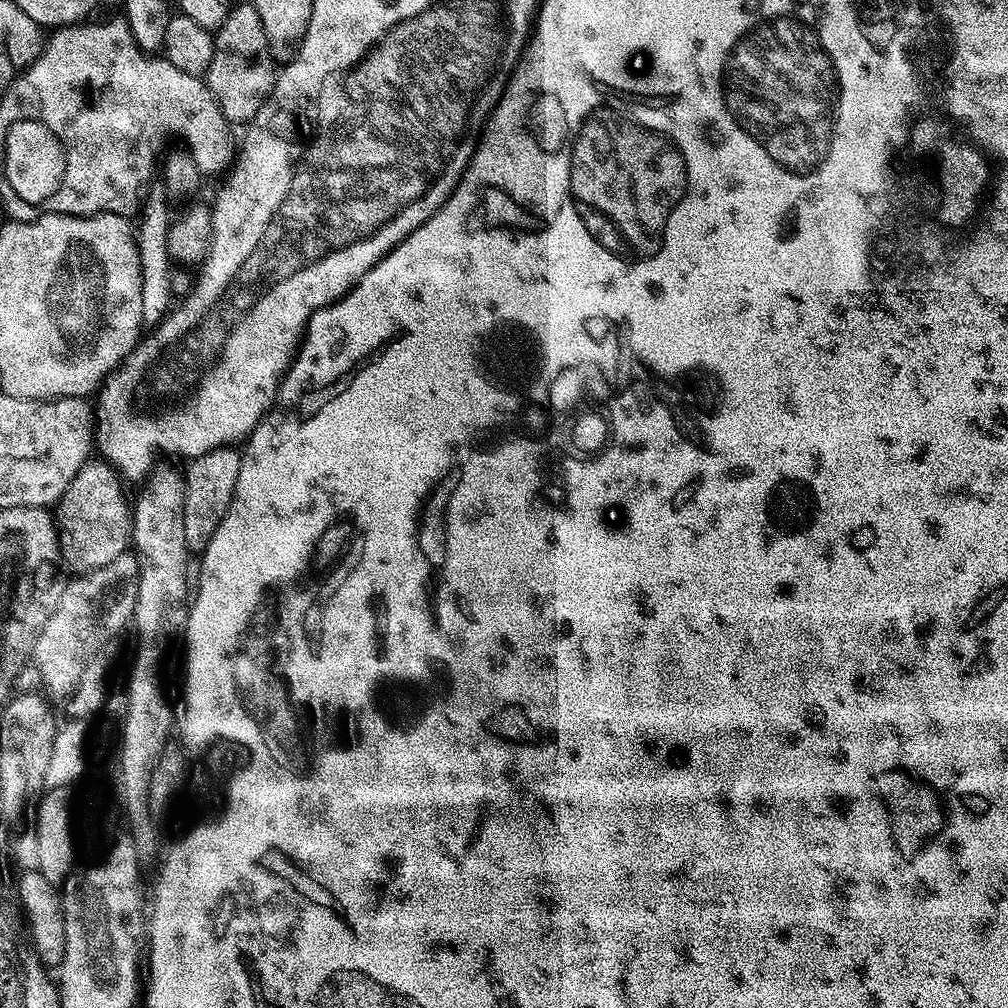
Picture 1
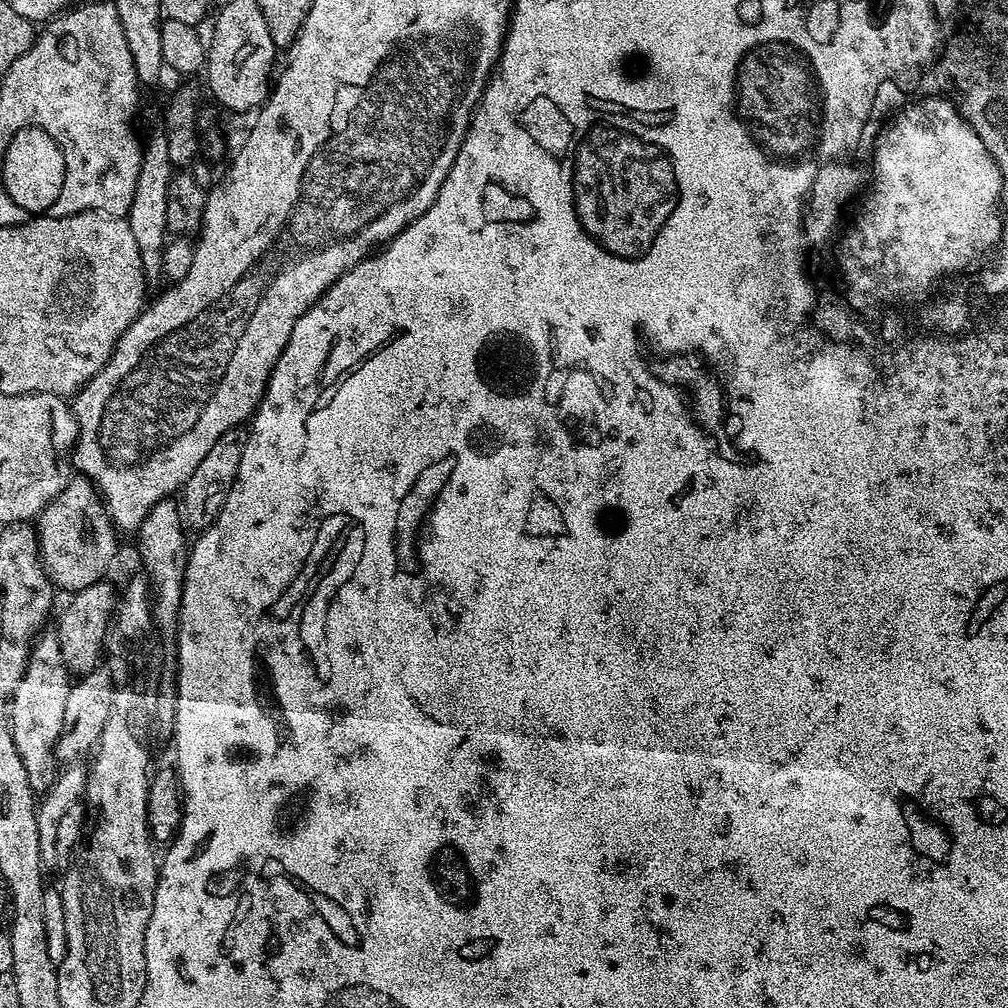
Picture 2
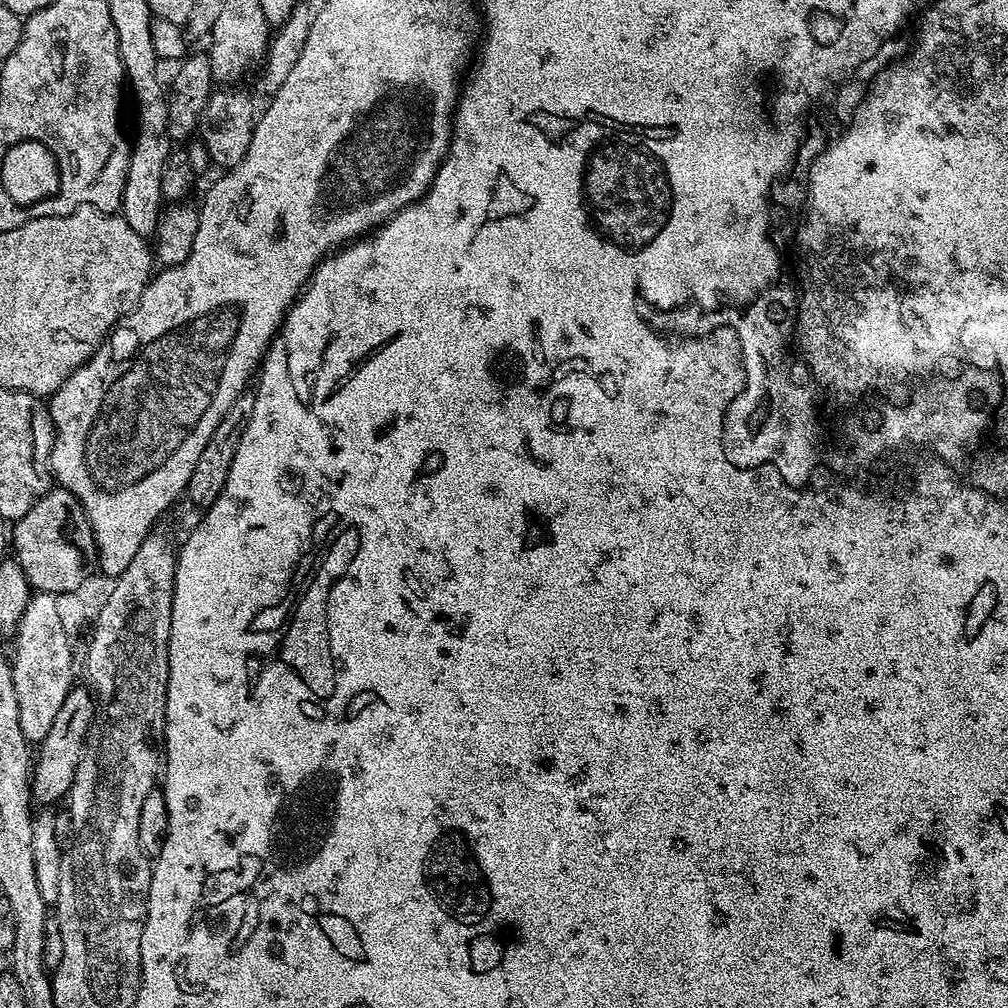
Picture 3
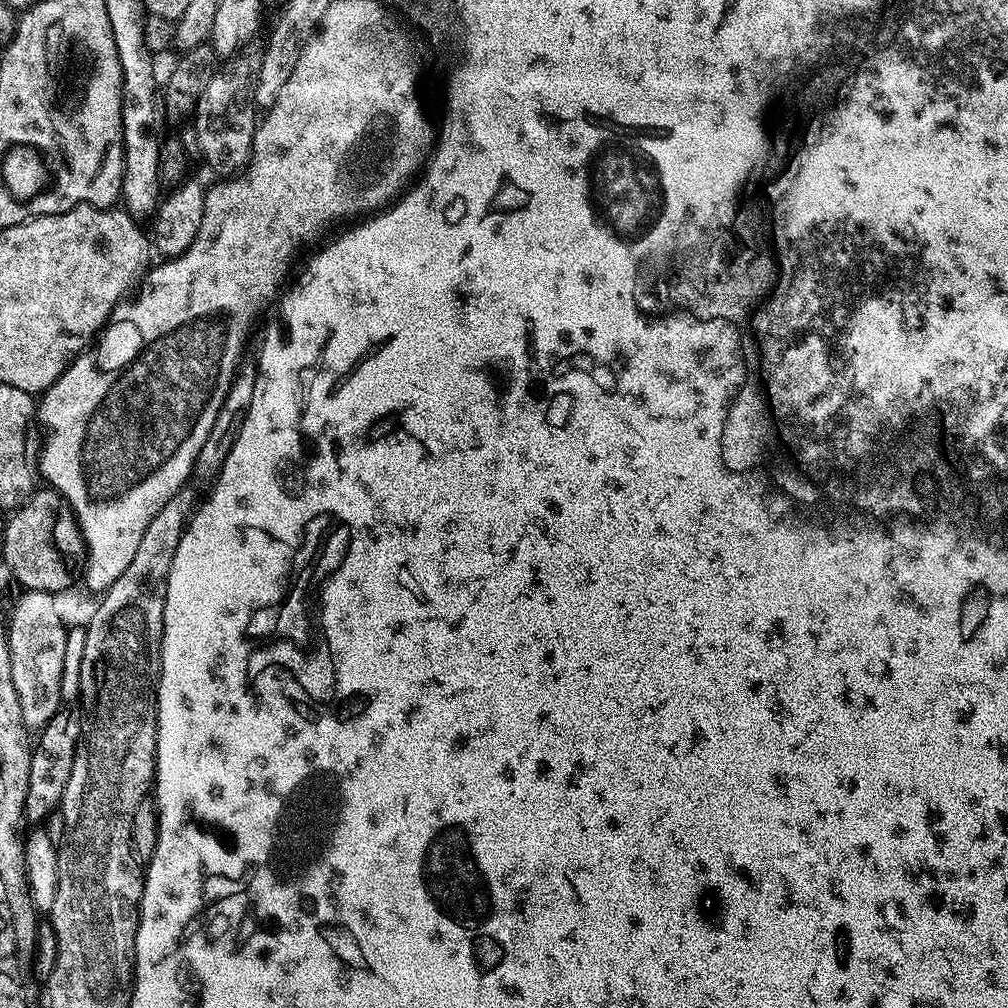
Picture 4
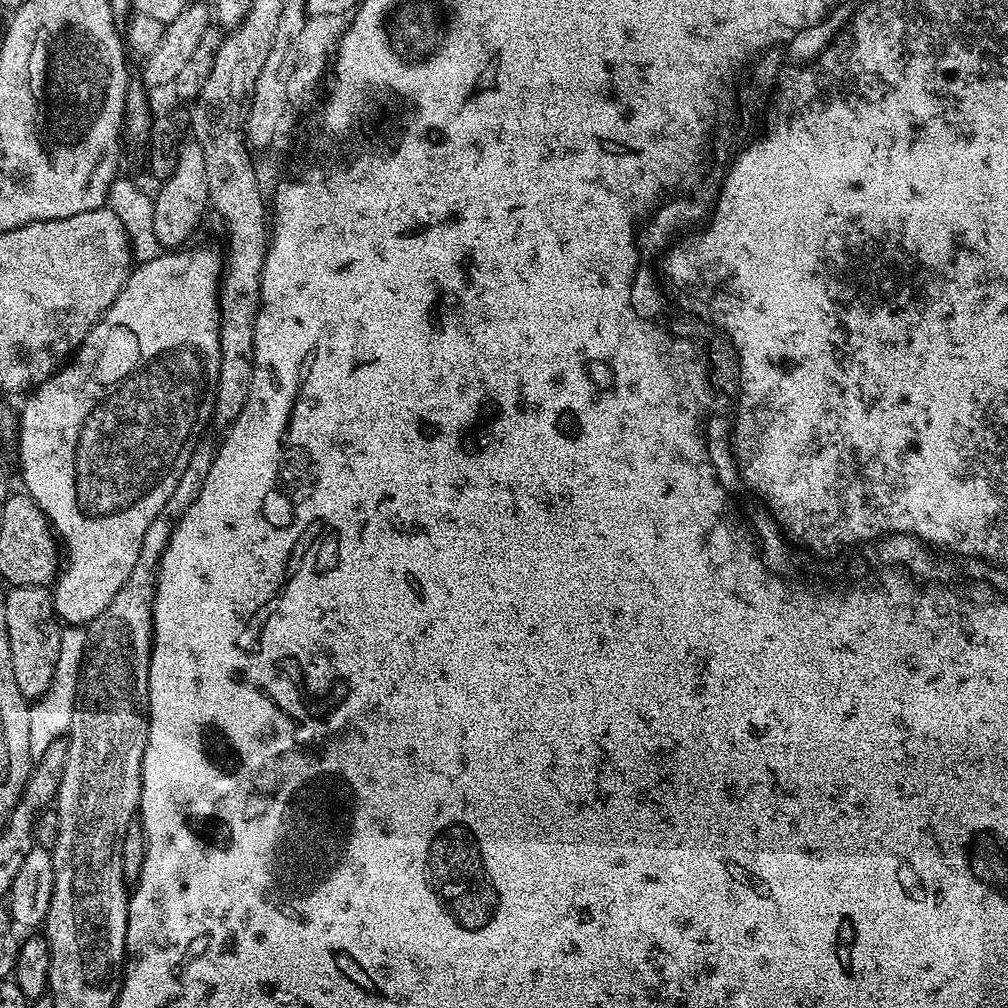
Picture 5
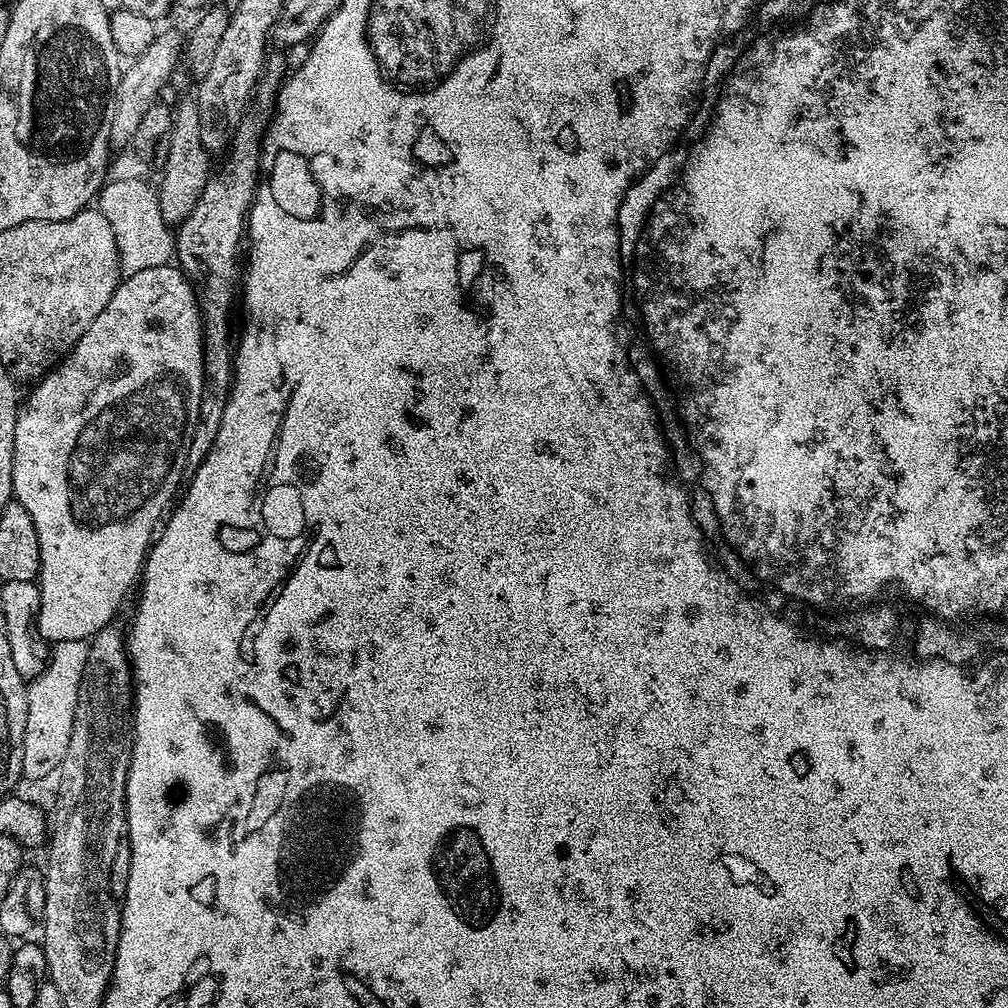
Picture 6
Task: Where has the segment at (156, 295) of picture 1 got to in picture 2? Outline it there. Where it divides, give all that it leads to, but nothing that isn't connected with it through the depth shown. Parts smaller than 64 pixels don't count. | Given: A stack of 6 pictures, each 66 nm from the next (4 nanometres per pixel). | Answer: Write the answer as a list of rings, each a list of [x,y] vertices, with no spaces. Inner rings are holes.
[[[163,131],[152,132],[142,144],[138,182],[134,186],[134,202],[130,202],[127,222],[134,234],[138,254],[142,254],[145,281],[160,280],[162,276],[162,254],[170,233],[166,226],[166,190],[172,177],[174,165],[170,162],[168,137]]]

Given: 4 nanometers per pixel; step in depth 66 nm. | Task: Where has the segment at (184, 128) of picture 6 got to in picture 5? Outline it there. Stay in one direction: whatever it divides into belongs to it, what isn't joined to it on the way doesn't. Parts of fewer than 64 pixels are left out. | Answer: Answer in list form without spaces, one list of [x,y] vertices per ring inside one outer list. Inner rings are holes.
[[[191,138],[181,139],[178,144],[178,162],[174,174],[160,185],[160,193],[152,201],[154,212],[154,234],[161,249],[180,250],[196,232],[200,219],[204,216],[204,207],[210,204],[208,183],[206,182],[206,162],[202,162],[202,146]]]

